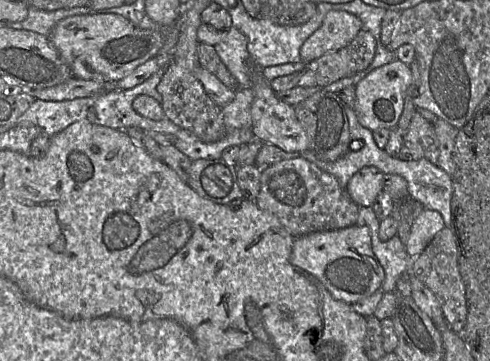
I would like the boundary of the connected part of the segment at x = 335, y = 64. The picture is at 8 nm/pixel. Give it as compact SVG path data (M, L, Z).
M361 29L349 45L306 63L300 71L274 79L270 82L270 86L274 92L283 92L296 87L317 87L319 90L322 90L324 87L331 85L335 81L349 77L366 69L373 61L375 52L376 40L374 36L367 29Z

